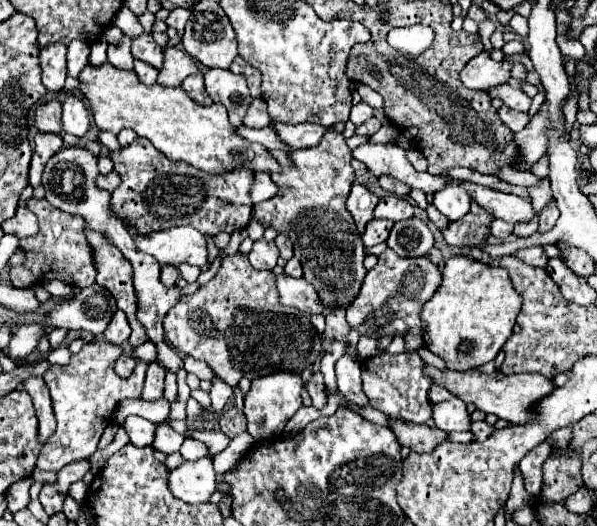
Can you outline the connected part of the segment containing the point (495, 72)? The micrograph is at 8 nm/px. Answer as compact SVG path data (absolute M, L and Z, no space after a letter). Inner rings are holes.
M486 51L470 59L466 67L460 71L460 81L464 83L464 87L476 89L476 91L486 91L488 87L502 85L508 79L510 79L510 63L492 61Z

